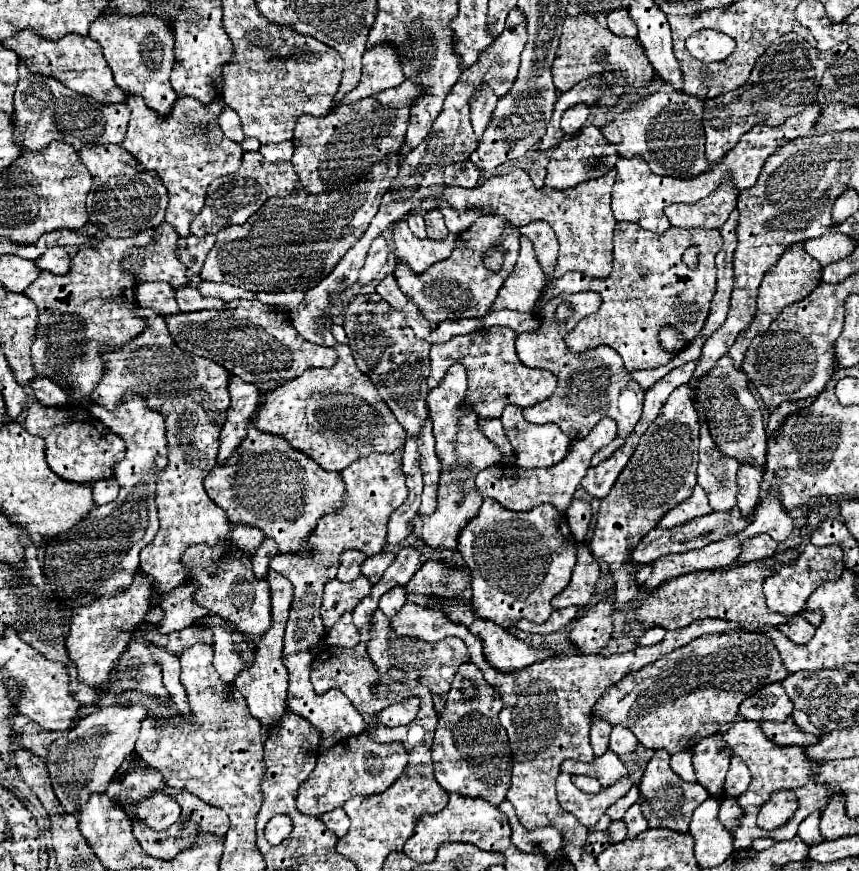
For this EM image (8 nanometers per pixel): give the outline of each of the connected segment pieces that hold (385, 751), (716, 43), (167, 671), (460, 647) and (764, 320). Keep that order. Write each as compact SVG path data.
M366 733L342 739L332 749L324 751L318 757L312 775L298 787L296 809L304 815L320 817L322 813L342 807L348 799L356 795L382 793L400 777L406 765L408 765L408 753L402 743L382 745L366 737Z
M712 29L697 31L686 41L686 49L692 53L692 57L704 63L724 61L734 51L734 45L736 43L732 41L732 37Z
M156 647L156 649L150 649L154 653L154 657L160 661L160 667L162 667L162 673L164 673L164 687L168 689L168 693L172 695L172 701L176 703L178 711L184 715L184 717L192 717L192 711L190 711L190 705L188 705L188 697L184 693L184 687L180 683L180 663L174 655L170 655L168 651L164 651L162 647Z
M378 611L376 623L370 629L370 633L372 633L370 635L372 639L368 643L368 655L374 661L376 669L380 671L380 681L374 691L380 693L386 689L386 673L388 673L388 669L396 667L396 669L404 671L404 681L398 681L398 683L402 683L402 685L406 685L406 683L408 685L418 685L418 683L428 685L428 689L432 691L434 708L438 713L441 712L445 705L442 697L448 693L448 689L452 685L452 677L456 675L456 669L462 663L470 661L464 641L458 637L446 637L438 643L424 643L424 641L416 641L410 637L396 637L396 633L392 633L392 629L390 629L390 619L382 611Z
M798 245L788 247L786 253L780 257L778 265L774 265L774 267L764 275L762 285L760 285L760 289L758 289L758 309L756 309L756 315L754 315L752 323L738 335L736 343L734 343L732 349L728 351L728 355L730 355L732 361L734 361L734 365L736 365L736 367L742 365L742 359L744 359L744 353L746 353L750 341L752 341L758 333L764 333L764 331L770 327L770 323L778 319L778 313L780 313L784 307L792 305L792 303L796 303L796 301L802 301L802 299L808 297L820 283L822 283L822 265L820 265L814 257L810 257L804 249L800 249Z

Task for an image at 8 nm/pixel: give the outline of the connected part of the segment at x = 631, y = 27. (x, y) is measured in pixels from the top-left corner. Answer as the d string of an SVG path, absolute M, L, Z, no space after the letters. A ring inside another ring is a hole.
M620 8L612 11L606 17L607 26L614 34L618 36L637 37L637 27L629 16L627 8ZM614 17L614 21L612 21Z

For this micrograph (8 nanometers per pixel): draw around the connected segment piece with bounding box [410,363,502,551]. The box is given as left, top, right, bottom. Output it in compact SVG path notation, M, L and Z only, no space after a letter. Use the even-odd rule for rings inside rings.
M458 363L452 365L442 383L428 393L428 409L434 421L436 455L440 457L442 463L438 481L438 505L432 515L428 517L418 515L410 523L414 527L414 535L432 549L450 549L450 551L456 549L456 537L460 535L460 529L464 529L464 525L468 525L468 521L472 521L472 517L478 515L480 505L484 501L474 485L476 473L480 469L502 463L496 445L492 445L480 431L476 415L472 413L462 415L460 403L464 403L464 395L466 395L466 369Z

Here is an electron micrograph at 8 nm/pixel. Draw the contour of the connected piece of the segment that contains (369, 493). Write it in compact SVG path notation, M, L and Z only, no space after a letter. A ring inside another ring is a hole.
M402 451L400 453L372 453L354 461L342 473L346 485L344 505L336 513L324 515L312 537L310 545L316 551L312 559L294 557L294 555L276 555L270 563L270 569L284 575L294 587L294 603L290 609L290 619L286 625L284 637L284 655L294 655L300 651L316 651L326 629L320 615L322 589L326 581L336 577L340 553L346 549L360 549L366 555L380 553L386 545L386 523L394 509L402 505L408 495L406 477L402 471Z

